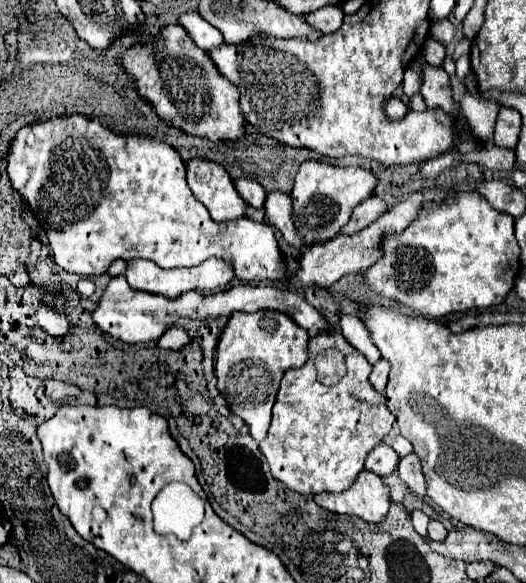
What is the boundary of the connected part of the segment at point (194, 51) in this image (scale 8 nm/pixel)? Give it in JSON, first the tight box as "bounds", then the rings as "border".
{"bounds":[123,26,247,140],"border":[[[165,26],[161,30],[161,34],[155,36],[155,42],[151,48],[137,46],[137,48],[131,48],[129,52],[125,52],[123,66],[131,76],[135,76],[139,94],[155,106],[157,114],[163,120],[169,120],[171,124],[175,124],[177,128],[183,128],[187,134],[205,136],[209,140],[237,140],[243,136],[247,122],[243,120],[243,114],[239,112],[237,86],[231,80],[225,80],[225,76],[221,76],[221,72],[217,72],[217,66],[213,64],[213,60],[205,52],[201,52],[201,48],[197,48],[193,44],[193,38],[185,32],[185,28]]]}

